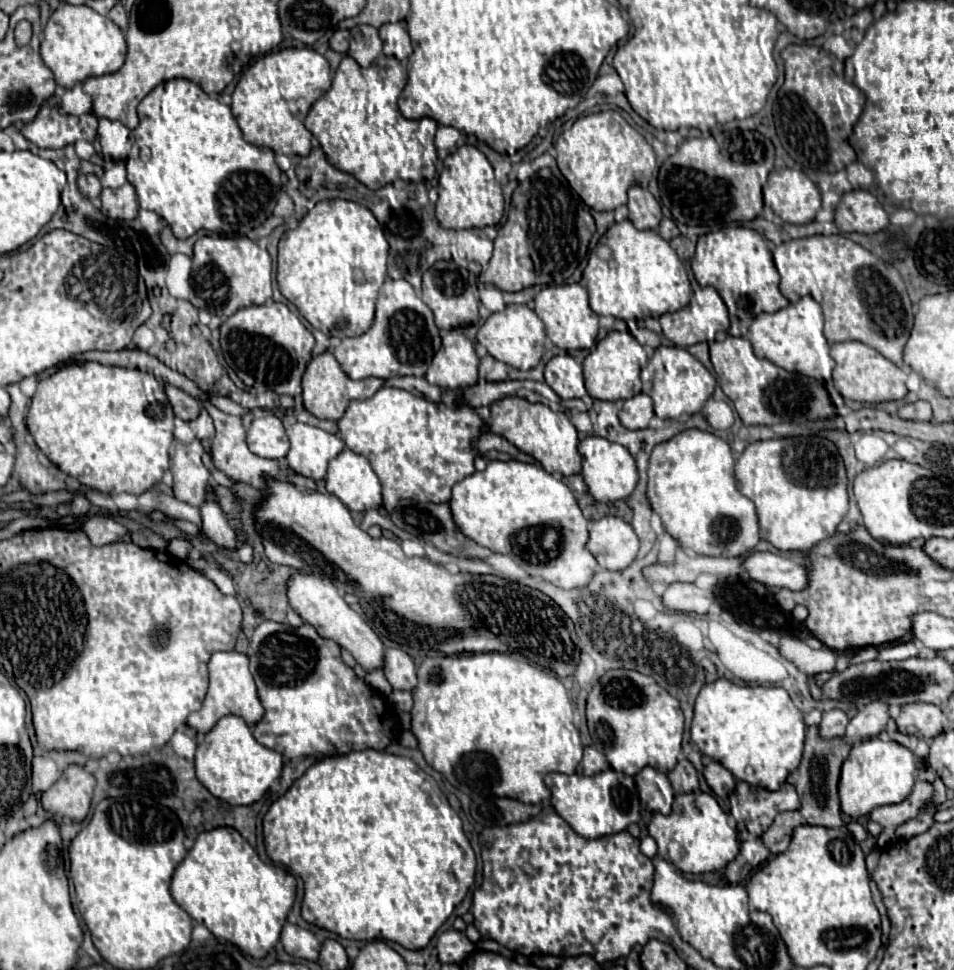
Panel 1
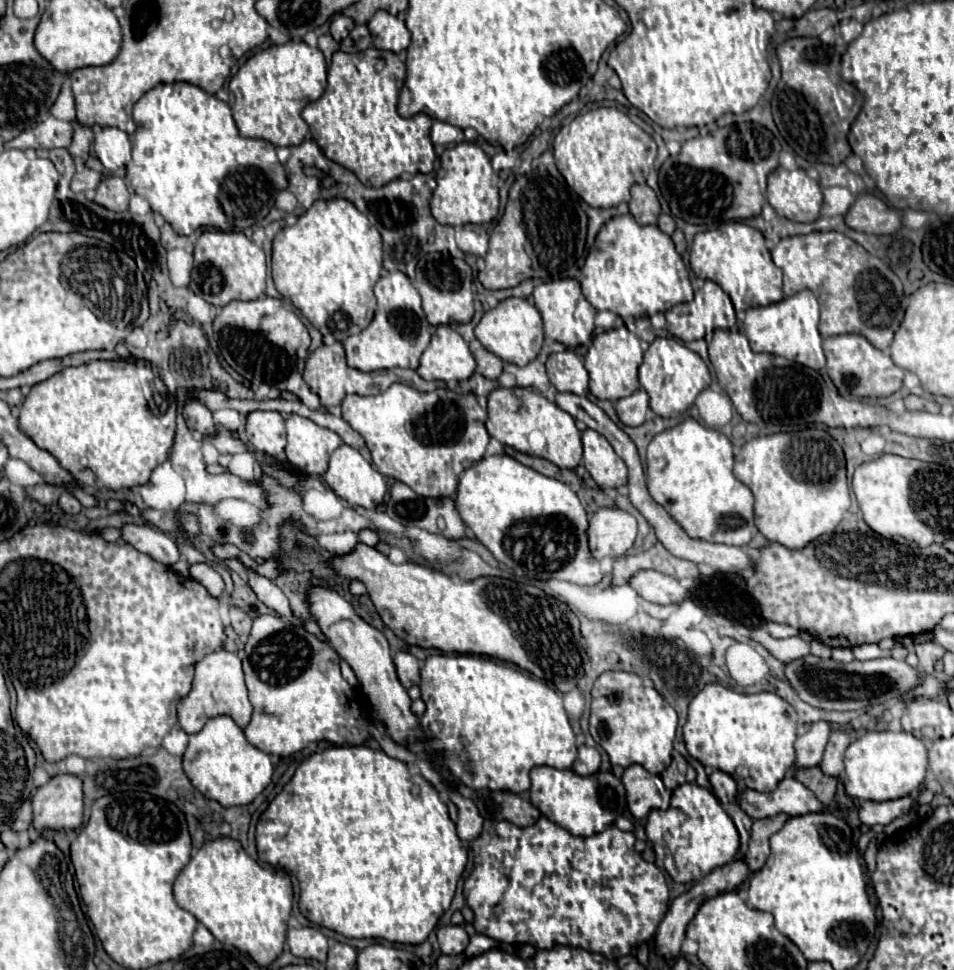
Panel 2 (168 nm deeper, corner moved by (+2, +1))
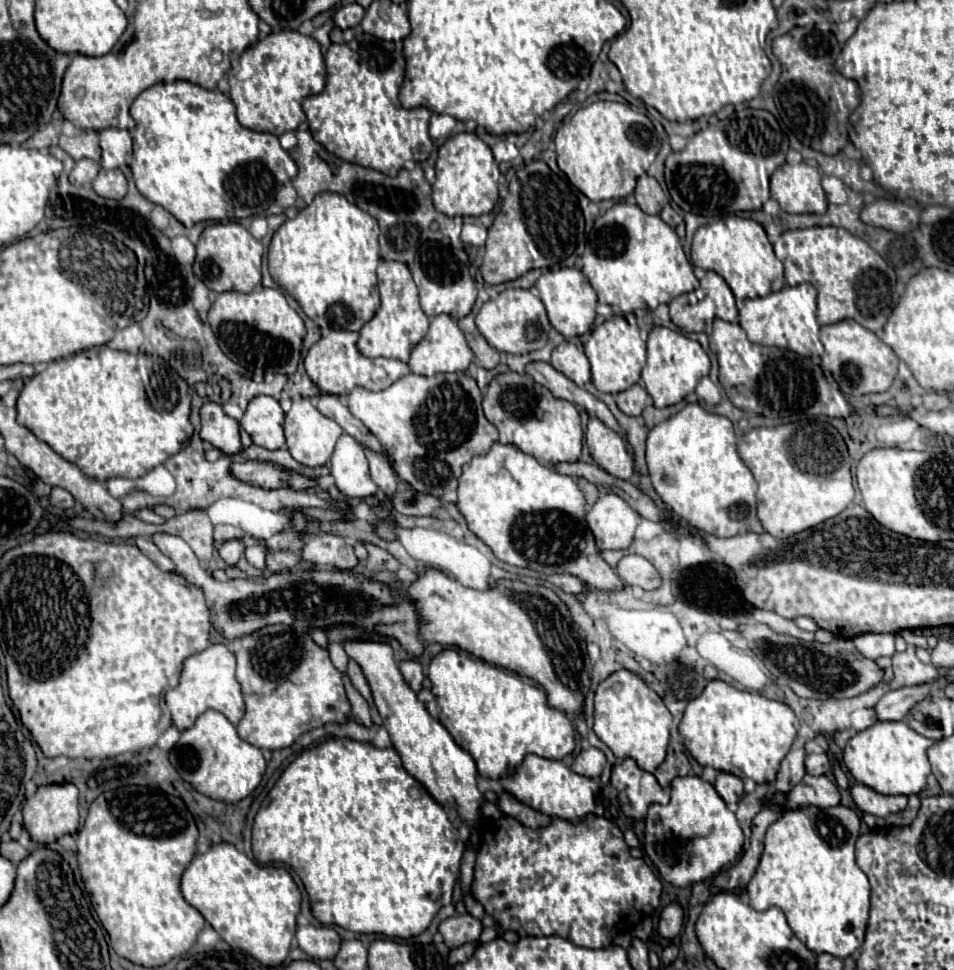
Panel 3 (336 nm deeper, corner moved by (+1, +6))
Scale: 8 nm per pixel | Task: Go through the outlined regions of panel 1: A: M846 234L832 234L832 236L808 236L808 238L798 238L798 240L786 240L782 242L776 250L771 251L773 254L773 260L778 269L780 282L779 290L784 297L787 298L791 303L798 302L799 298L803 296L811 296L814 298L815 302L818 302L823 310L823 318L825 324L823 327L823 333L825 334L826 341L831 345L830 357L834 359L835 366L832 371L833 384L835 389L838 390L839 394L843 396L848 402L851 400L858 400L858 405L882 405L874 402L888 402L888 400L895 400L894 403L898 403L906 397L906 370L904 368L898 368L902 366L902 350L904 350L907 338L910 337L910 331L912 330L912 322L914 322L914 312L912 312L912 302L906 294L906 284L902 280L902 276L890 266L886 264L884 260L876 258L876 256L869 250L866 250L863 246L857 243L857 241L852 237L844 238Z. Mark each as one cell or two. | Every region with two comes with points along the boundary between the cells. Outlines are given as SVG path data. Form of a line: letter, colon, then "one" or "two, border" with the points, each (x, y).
A: two, border (831, 345), (837, 341), (861, 341), (877, 349), (898, 365)

